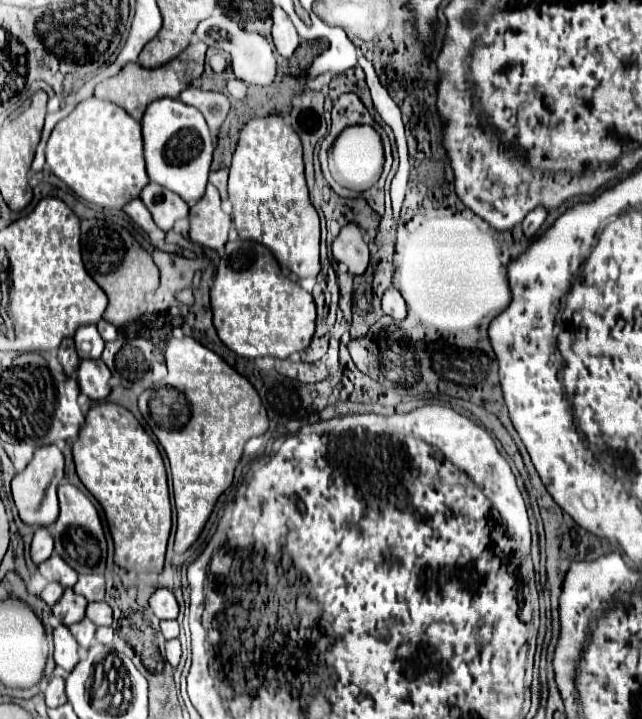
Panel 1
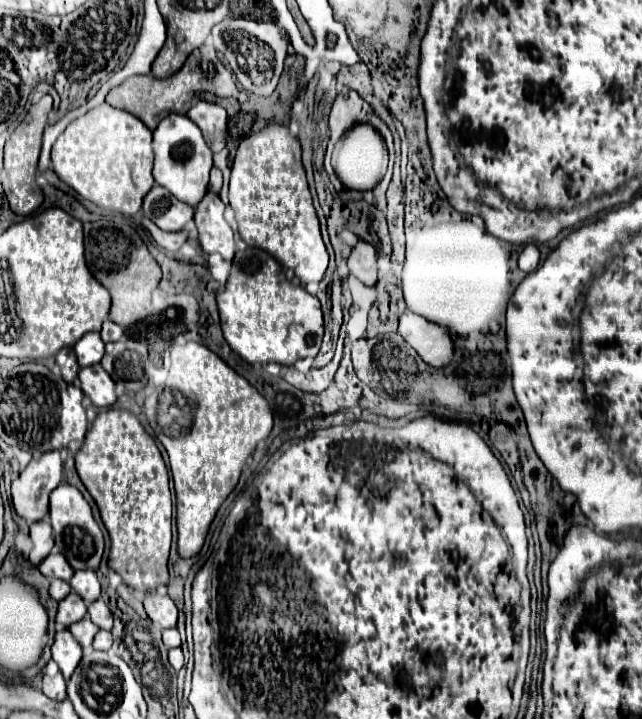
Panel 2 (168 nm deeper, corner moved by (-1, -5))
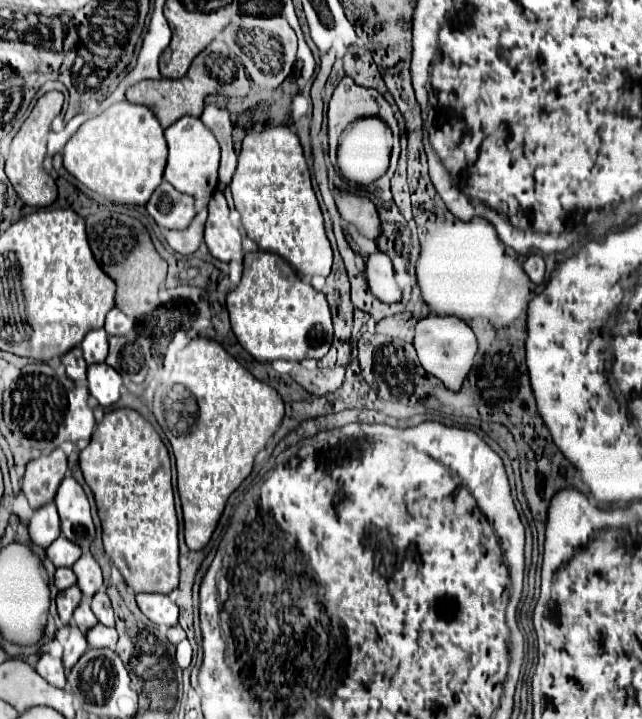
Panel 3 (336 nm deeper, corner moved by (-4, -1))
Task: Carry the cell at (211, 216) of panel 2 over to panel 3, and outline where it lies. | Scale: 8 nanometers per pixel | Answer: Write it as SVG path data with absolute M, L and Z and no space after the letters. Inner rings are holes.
M215 192L209 200L209 218L205 224L205 244L209 252L223 262L241 262L241 232L231 224L229 206L223 192Z

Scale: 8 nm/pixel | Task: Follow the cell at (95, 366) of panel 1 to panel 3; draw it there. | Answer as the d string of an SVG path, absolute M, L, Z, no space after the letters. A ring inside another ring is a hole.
M91 364L87 368L89 392L101 406L111 406L121 394L121 376L109 364Z

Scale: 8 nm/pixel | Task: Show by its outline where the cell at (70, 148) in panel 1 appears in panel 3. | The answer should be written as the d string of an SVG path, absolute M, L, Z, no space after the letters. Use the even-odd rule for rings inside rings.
M117 102L99 116L83 122L63 148L63 166L71 176L75 176L81 184L97 192L99 196L107 198L109 202L131 206L147 204L153 190L163 180L165 160L167 160L167 142L163 138L163 128L159 126L155 114L149 108L131 102Z

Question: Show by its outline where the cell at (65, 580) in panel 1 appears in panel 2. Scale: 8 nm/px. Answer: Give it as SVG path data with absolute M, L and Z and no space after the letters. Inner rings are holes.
M52 552L44 558L44 562L40 562L38 570L46 576L46 578L60 578L60 580L66 580L70 582L74 570L72 566L68 564L68 560L64 560L64 556L60 556L60 552Z

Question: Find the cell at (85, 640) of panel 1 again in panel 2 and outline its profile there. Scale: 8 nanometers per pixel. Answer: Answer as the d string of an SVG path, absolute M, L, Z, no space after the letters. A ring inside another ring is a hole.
M84 616L82 620L78 620L78 622L72 624L72 628L70 628L70 632L74 634L74 638L82 644L82 648L92 646L92 638L96 636L98 630L100 630L100 628L98 628L88 616Z

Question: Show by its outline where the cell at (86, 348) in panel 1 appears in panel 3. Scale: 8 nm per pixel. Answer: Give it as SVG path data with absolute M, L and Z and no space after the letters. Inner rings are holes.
M91 330L83 342L81 342L81 348L83 348L83 356L85 356L85 362L87 364L97 364L97 362L105 362L105 356L107 356L107 334L105 330Z

